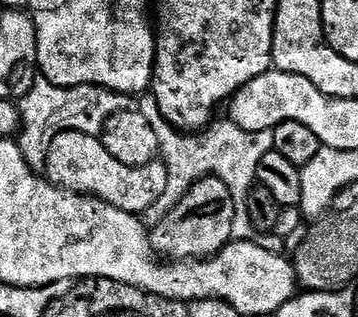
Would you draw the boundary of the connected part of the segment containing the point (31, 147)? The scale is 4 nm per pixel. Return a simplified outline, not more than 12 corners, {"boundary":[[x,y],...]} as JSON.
{"boundary":[[40,75],[17,103],[17,142],[46,174],[55,135],[100,136],[130,110],[128,94],[57,85]]}

